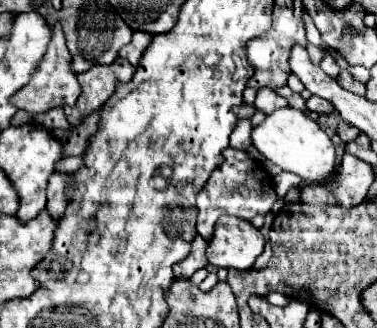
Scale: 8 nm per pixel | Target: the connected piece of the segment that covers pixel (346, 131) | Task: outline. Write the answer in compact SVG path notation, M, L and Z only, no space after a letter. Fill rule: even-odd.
M340 123L338 129L336 129L336 133L338 133L338 137L340 137L344 143L350 143L350 141L354 141L354 139L360 135L360 131L358 131L356 127L348 125L348 123Z

